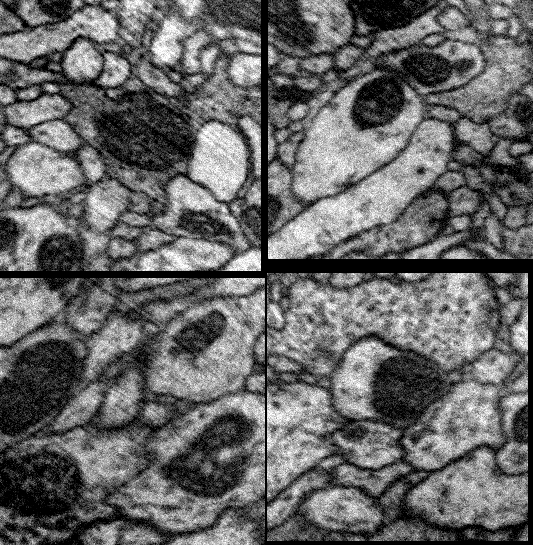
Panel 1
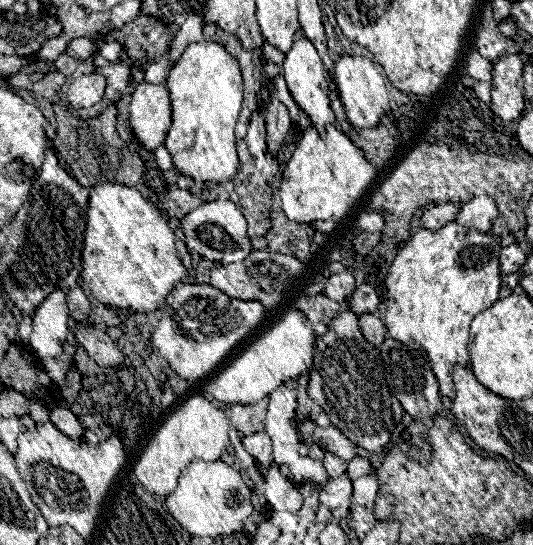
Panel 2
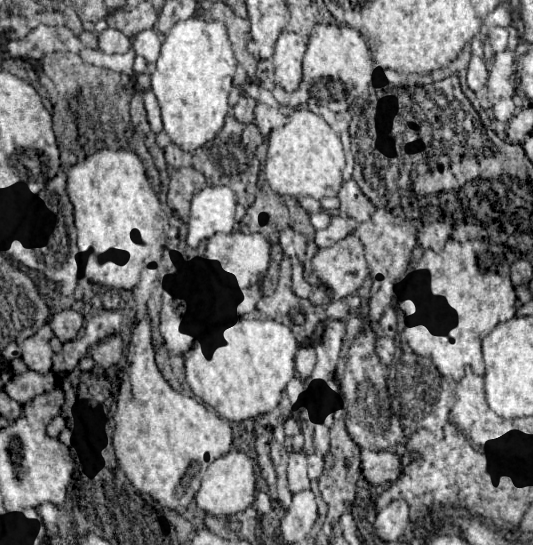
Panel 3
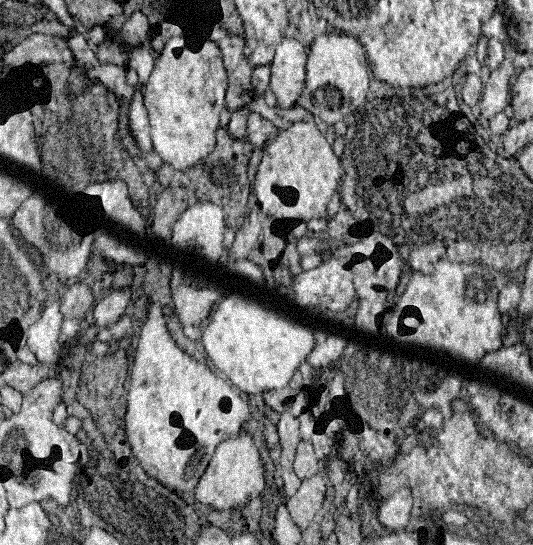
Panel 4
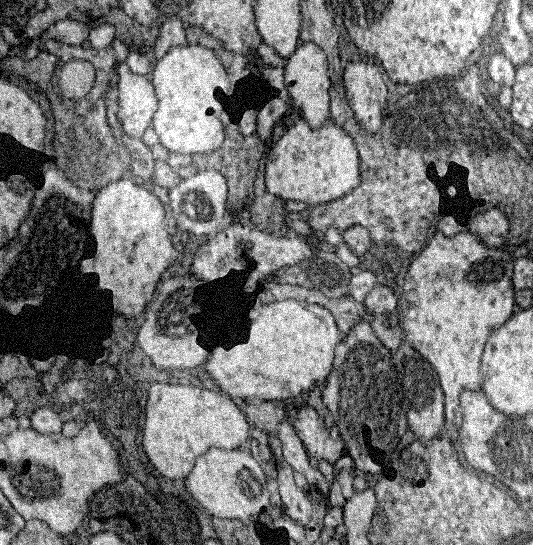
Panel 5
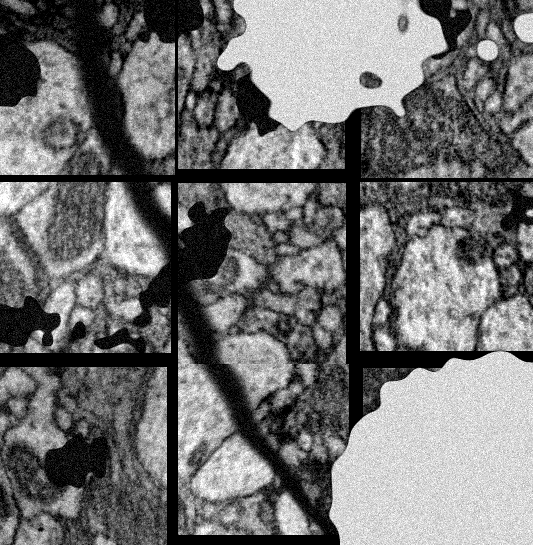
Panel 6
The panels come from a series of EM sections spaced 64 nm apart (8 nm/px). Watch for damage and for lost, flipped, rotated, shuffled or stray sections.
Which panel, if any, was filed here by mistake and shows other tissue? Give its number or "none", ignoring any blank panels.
1

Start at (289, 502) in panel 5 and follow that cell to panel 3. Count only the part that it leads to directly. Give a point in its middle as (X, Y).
(298, 462)

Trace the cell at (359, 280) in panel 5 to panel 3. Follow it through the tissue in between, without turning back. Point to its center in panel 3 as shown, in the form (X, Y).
(338, 310)

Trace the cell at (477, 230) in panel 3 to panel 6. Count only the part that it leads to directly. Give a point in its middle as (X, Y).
(455, 218)

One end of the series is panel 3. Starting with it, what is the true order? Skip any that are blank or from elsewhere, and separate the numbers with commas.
3, 4, 6, 2, 5

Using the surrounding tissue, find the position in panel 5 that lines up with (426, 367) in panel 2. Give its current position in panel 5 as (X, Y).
(437, 381)

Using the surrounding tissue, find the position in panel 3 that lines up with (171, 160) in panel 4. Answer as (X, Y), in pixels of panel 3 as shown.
(179, 142)

